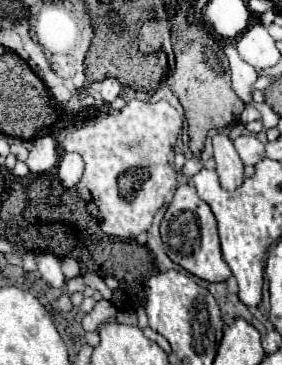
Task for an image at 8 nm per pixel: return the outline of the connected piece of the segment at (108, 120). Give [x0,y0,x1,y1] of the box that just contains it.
[60,99,182,239]

